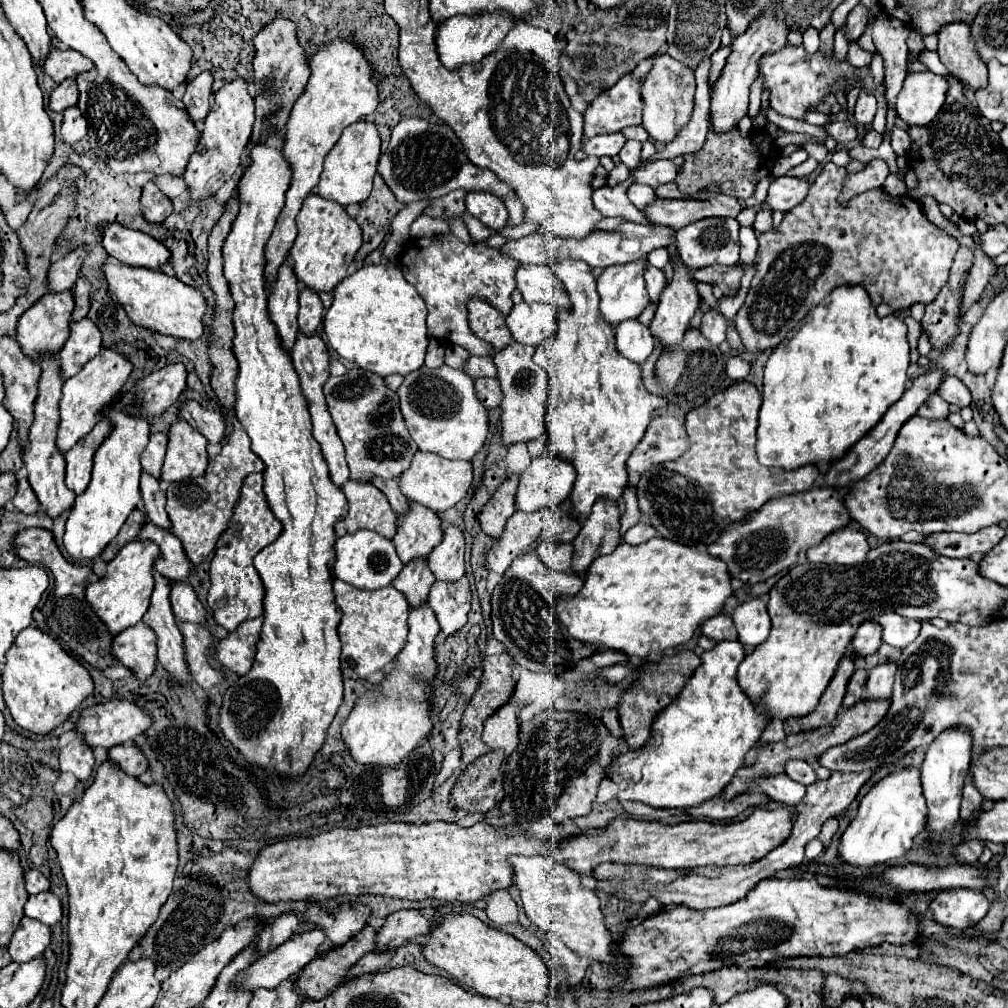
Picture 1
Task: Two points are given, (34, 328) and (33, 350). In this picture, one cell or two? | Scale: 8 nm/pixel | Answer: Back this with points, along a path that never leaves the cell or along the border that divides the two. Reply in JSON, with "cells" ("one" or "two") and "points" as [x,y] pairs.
{"cells":"one","points":[[36,339]]}

